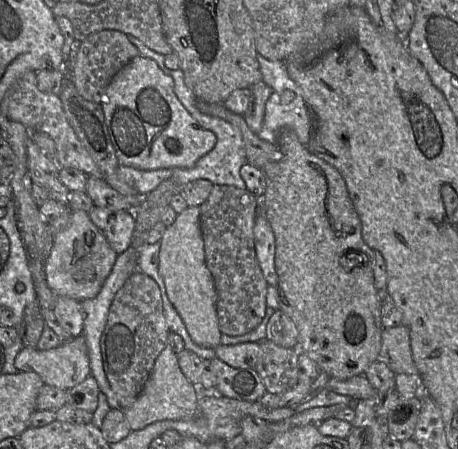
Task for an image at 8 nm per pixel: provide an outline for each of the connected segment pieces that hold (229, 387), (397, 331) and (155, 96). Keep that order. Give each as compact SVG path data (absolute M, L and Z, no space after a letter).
M217 357L212 359L211 367L217 379L217 391L227 398L257 402L267 393L254 368L233 368Z
M402 325L383 329L379 359L395 374L418 374L412 357L408 327Z
M138 55L126 64L107 86L101 102L120 165L142 170L191 168L216 145L215 133L198 124L175 94L173 78L165 74L157 62L149 57Z

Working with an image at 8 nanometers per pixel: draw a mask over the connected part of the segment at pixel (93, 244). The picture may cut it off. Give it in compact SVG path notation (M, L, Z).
M71 210L67 226L54 235L53 246L45 261L47 284L58 296L78 301L95 298L111 274L118 254L91 221L88 212Z

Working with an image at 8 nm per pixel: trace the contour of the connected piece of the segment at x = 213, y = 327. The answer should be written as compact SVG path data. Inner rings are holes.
M188 206L178 213L159 243L158 271L169 301L182 318L191 340L200 347L215 349L222 333L218 325L215 283L205 259L199 206Z

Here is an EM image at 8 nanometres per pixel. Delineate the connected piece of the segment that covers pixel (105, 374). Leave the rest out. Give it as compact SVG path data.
M136 271L116 293L101 335L100 355L88 352L93 376L111 409L126 411L140 395L155 361L168 345L168 328L159 285L150 276Z

